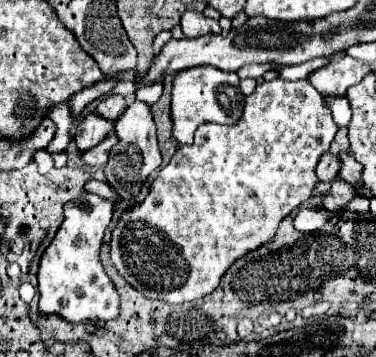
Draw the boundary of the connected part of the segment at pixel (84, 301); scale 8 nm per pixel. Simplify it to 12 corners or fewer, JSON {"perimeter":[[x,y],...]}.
{"perimeter":[[91,193],[41,257],[39,313],[115,319],[99,259],[113,205]]}

